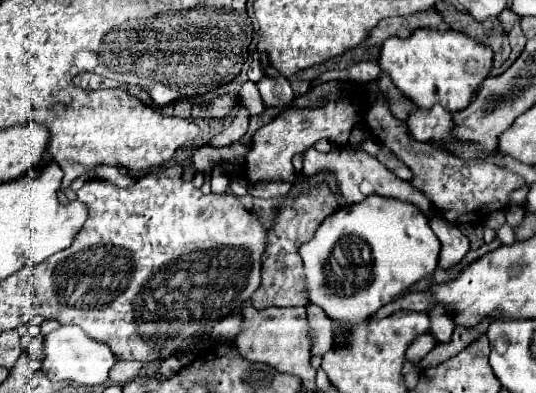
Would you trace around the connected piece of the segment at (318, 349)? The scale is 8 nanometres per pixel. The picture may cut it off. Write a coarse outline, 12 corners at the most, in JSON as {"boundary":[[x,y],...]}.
{"boundary":[[307,305],[313,355],[333,347],[333,321],[319,305]]}

